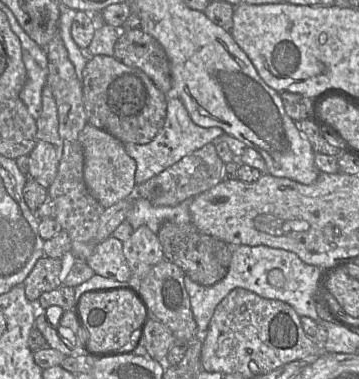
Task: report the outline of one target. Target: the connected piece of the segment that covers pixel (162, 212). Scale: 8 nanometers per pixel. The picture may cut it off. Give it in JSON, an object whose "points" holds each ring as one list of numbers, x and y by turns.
{"points":[[131,196,132,207,127,214,126,222,133,229,140,226,147,226,154,233,157,233,161,224,171,221,178,224,191,224,189,207,193,198,189,198,176,206,153,206,141,197]]}

